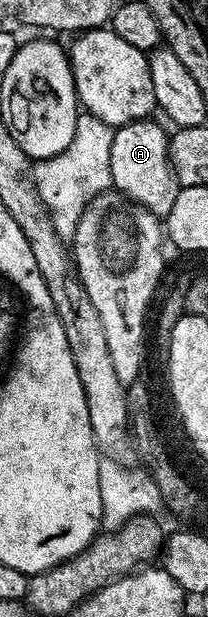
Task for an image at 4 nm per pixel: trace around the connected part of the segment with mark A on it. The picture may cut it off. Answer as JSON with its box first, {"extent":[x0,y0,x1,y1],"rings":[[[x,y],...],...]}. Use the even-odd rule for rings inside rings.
{"extent":[111,118,182,217],"rings":[[[152,118],[136,119],[134,123],[125,123],[114,130],[111,141],[112,186],[158,217],[168,217],[182,186],[177,182],[173,163],[169,159],[170,136],[153,122]]]}

